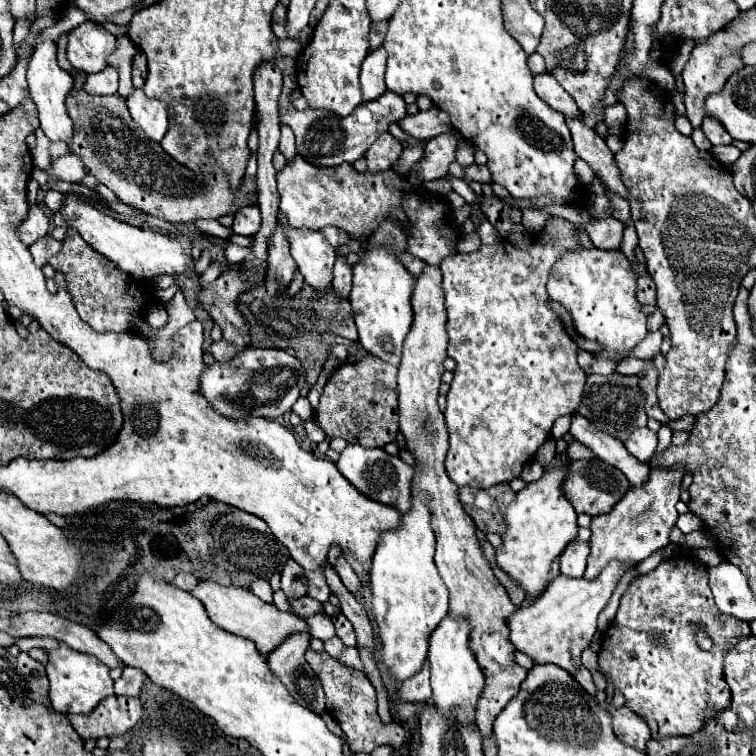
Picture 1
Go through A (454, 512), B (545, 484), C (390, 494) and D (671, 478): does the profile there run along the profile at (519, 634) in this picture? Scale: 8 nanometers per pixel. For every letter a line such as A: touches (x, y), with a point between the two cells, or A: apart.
A: touches (508, 630)
B: touches (544, 589)
C: apart
D: touches (606, 567)

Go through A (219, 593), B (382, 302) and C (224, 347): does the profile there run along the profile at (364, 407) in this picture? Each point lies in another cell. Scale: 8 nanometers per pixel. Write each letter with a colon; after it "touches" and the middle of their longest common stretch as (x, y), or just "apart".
A: apart
B: touches (381, 359)
C: apart

